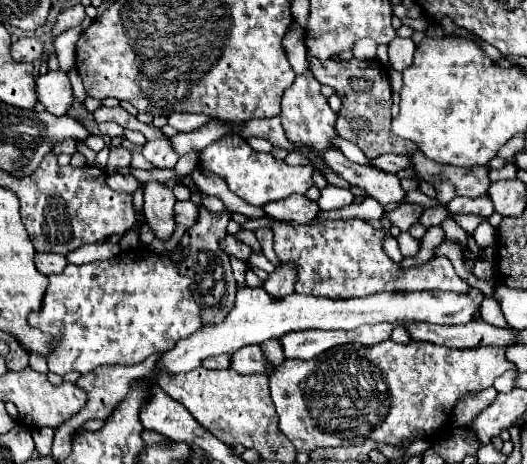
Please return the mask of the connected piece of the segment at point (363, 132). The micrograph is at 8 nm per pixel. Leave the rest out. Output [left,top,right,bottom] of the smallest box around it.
[311,58,417,158]

